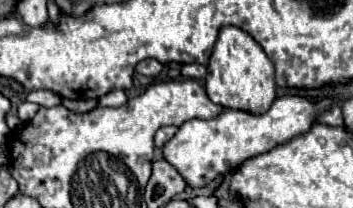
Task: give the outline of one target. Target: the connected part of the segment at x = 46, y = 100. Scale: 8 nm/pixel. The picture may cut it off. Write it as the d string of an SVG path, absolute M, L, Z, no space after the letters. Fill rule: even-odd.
M33 90L27 94L27 102L35 102L43 108L51 108L51 106L57 106L61 102L61 96L49 92L49 90Z

